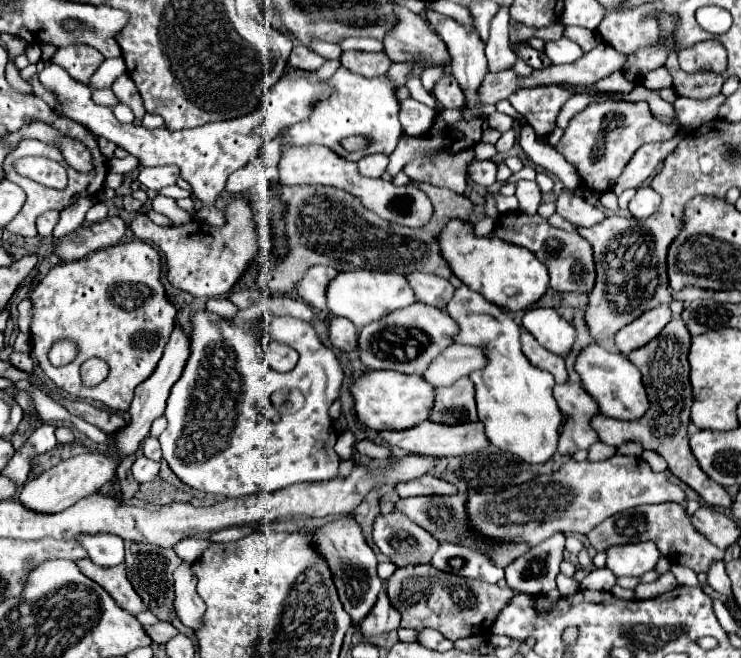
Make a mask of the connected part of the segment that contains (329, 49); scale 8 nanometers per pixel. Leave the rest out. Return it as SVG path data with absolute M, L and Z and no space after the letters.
M313 40L311 48L326 58L326 60L339 59L342 50L338 44L327 43L324 41Z

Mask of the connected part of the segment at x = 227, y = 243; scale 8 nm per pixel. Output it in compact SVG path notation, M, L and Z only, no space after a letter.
M239 199L233 201L225 209L227 223L219 229L191 221L181 227L159 227L149 221L147 215L139 215L127 223L129 231L151 245L155 245L163 255L167 263L167 281L182 291L191 295L205 295L205 297L219 297L221 293L227 293L235 281L245 271L247 263L259 253L257 245L257 227L251 215L249 205Z

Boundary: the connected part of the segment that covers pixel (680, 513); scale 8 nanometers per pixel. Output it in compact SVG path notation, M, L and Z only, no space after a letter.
M659 503L659 505L641 505L627 511L621 511L617 515L611 515L601 525L597 525L589 535L589 543L597 551L605 551L611 545L625 545L625 543L637 543L637 541L653 541L661 555L665 555L671 561L681 559L681 565L689 567L695 573L707 573L709 567L715 561L721 561L725 557L725 551L713 547L691 523L691 517L687 515L685 505L681 503Z

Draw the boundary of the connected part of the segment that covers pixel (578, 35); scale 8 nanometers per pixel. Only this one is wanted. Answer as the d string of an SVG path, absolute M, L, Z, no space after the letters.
M567 27L565 29L565 37L575 41L583 49L583 53L591 51L593 47L597 47L601 43L601 37L597 37L597 35L599 35L597 31L587 31L583 27Z

